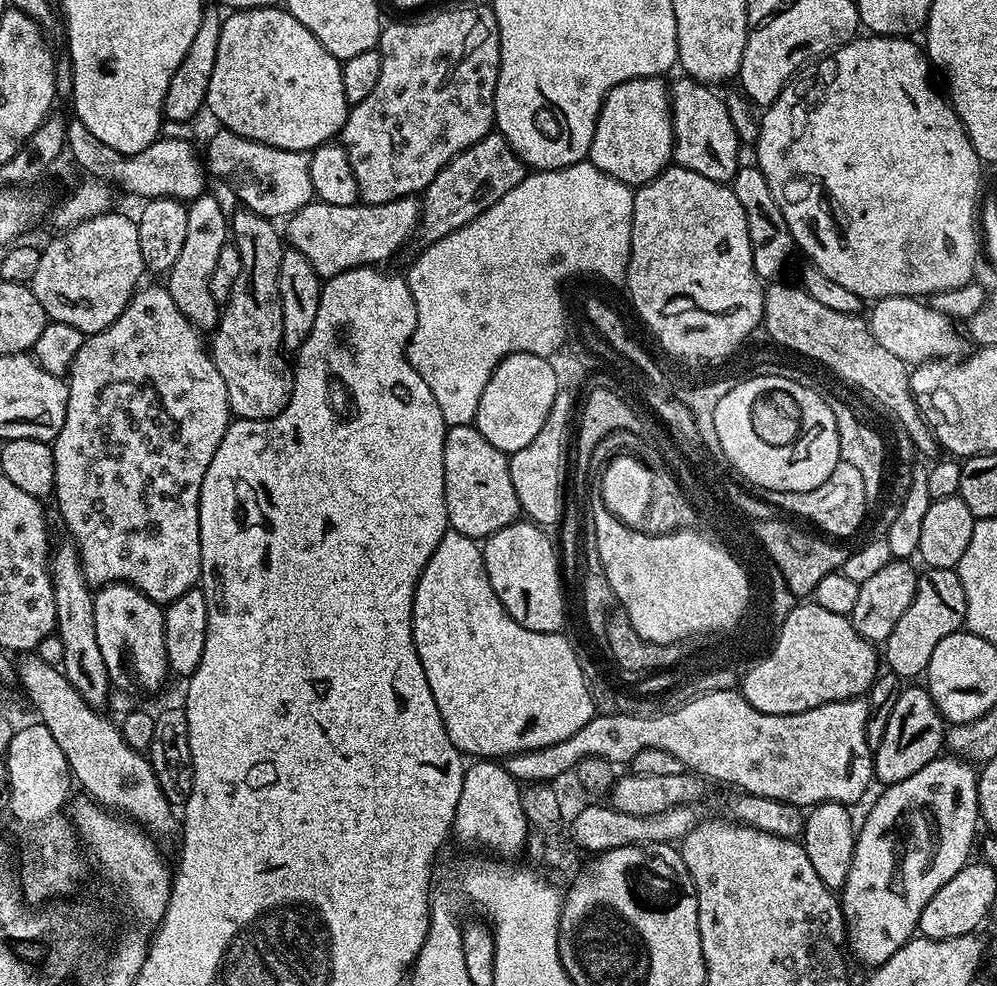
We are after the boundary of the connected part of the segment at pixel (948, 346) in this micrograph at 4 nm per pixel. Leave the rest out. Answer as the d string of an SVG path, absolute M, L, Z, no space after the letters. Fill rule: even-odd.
M884 296L875 301L871 308L873 310L869 311L868 321L874 338L906 365L915 366L936 359L953 359L965 351L955 321L949 316L939 314L929 303L917 297Z

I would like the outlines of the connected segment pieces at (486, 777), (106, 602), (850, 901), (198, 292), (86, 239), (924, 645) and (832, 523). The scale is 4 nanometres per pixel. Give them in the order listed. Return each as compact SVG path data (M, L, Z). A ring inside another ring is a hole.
M480 758L469 763L462 778L462 795L454 814L452 832L464 844L489 848L500 856L512 856L524 848L529 839L528 819L522 810L521 785L504 769L503 763Z
M105 584L95 589L94 602L94 634L98 638L98 647L102 650L102 658L106 661L106 670L111 685L121 692L156 692L170 676L168 659L166 658L166 638L164 637L164 608L156 604L146 594L142 594L133 584Z
M951 754L941 755L939 758L931 760L926 766L922 766L922 770L918 770L918 774L910 774L910 778L906 778L902 782L887 785L883 789L884 793L873 802L872 809L865 814L864 825L861 823L856 833L856 845L854 846L850 874L846 874L846 882L843 888L839 889L838 899L840 909L844 911L846 940L850 945L851 955L853 952L862 963L868 964L867 966L886 963L907 940L913 939L914 933L920 926L922 910L926 910L926 902L930 902L930 898L934 898L934 894L938 894L938 890L942 890L942 886L946 886L946 882L950 882L950 878L954 878L954 874L958 874L958 870L962 870L964 865L969 863L971 856L968 855L971 854L972 843L976 840L976 824L978 828L981 823L978 786L976 785L977 775L977 769L969 761Z
M203 194L188 204L186 218L186 238L182 251L174 266L167 269L166 287L170 298L174 298L174 306L182 310L182 314L192 325L208 334L215 329L222 311L217 304L214 294L210 294L210 274L214 274L214 265L218 262L218 253L224 244L230 240L230 220L224 216L224 208L210 194Z
M107 212L78 223L41 249L38 267L28 285L51 321L74 326L89 336L117 320L145 273L136 220Z
M924 568L916 577L914 602L906 606L906 614L898 618L898 626L894 626L890 638L882 645L882 660L888 663L887 671L901 678L923 677L938 642L961 631L967 619L968 595L962 590L959 571L955 568Z
M843 462L836 467L834 474L830 474L830 478L826 478L826 482L822 482L822 486L814 490L783 492L761 488L758 495L768 503L769 509L781 508L792 516L801 516L802 519L817 524L822 531L829 532L824 533L829 537L854 535L859 530L870 504L870 498L862 486L857 468Z

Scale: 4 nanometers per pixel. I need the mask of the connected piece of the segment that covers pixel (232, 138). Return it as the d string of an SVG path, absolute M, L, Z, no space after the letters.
M216 130L208 140L206 172L209 177L225 180L229 190L244 203L241 205L247 211L276 222L279 216L290 217L313 203L308 157L307 152L282 150L247 140L227 130Z

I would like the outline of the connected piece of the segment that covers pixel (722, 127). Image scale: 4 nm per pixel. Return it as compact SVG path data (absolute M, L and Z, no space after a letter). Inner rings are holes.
M681 75L680 80L671 81L670 99L672 102L672 160L679 167L694 170L694 174L702 174L702 178L710 178L719 184L728 184L736 171L742 166L740 148L742 141L734 130L734 122L730 122L730 112L725 97L719 96L715 87L699 84L692 77Z

